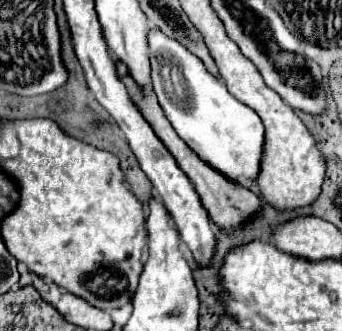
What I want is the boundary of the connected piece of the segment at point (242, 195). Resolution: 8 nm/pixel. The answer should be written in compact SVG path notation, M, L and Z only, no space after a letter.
M117 62L117 68L121 72L121 82L125 82L125 88L131 94L131 100L135 100L135 106L139 106L139 112L145 114L145 118L147 118L147 122L151 122L151 128L155 130L155 134L161 138L161 142L165 144L165 148L173 154L173 158L177 160L177 164L181 166L181 170L187 174L187 178L193 182L193 186L195 186L195 190L197 190L197 194L199 194L205 210L209 212L209 218L215 224L223 226L223 228L235 228L243 220L247 220L249 216L253 216L259 210L259 206L261 206L261 200L257 198L257 194L253 194L249 188L245 188L245 186L241 186L237 182L231 182L229 178L223 178L223 174L219 174L215 168L207 166L207 162L201 162L199 154L195 154L179 138L179 134L175 134L175 130L173 130L171 122L165 118L165 114L163 114L163 110L161 110L155 94L147 94L147 98L143 98L143 94L139 94L139 86L135 86L135 82L131 82L131 78L127 78L127 70L123 70L123 66L119 66L119 62Z

